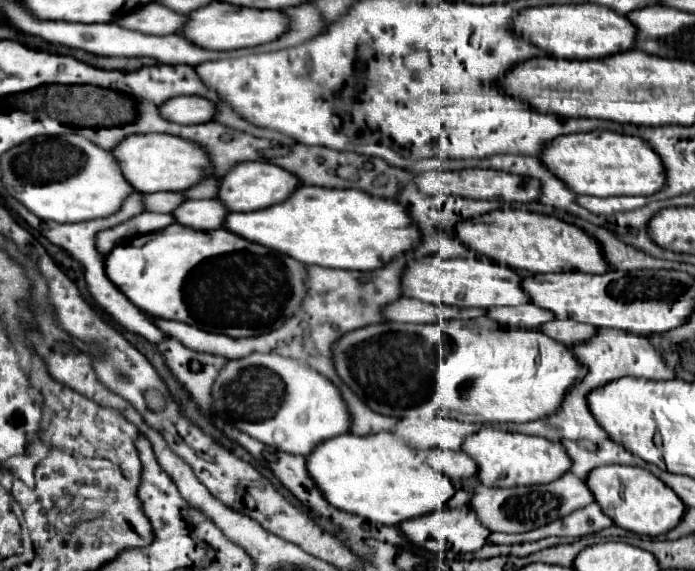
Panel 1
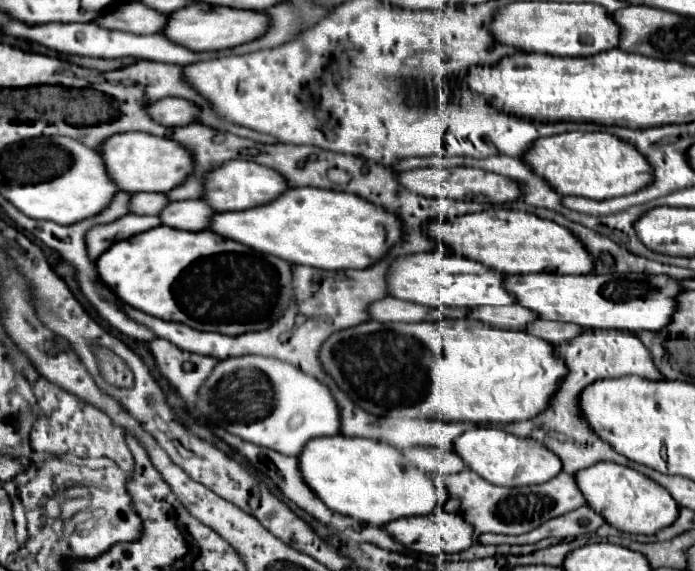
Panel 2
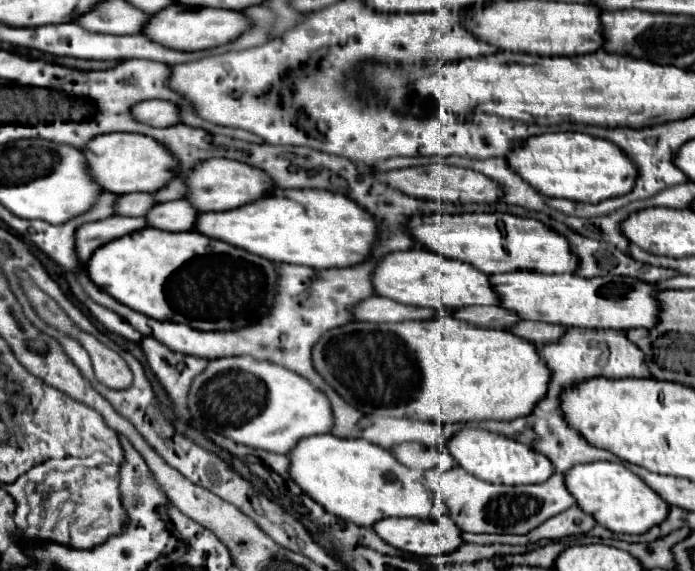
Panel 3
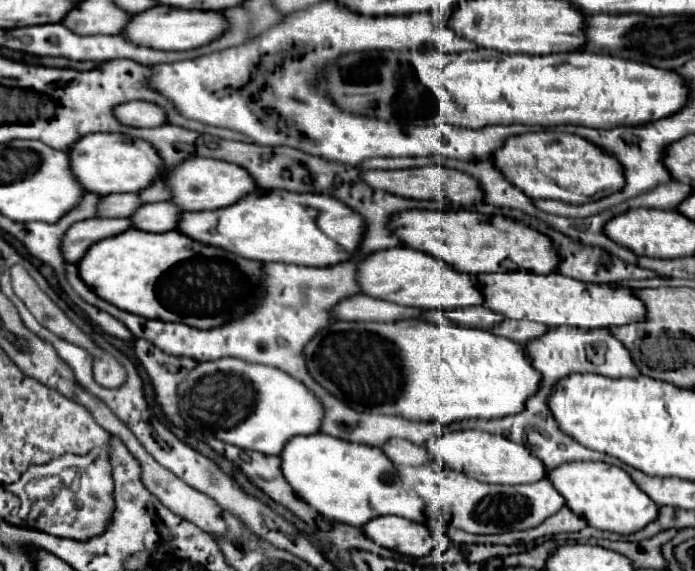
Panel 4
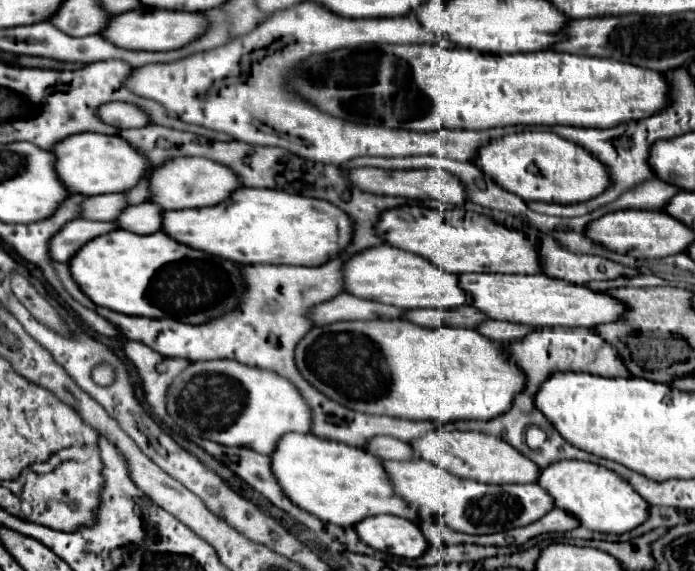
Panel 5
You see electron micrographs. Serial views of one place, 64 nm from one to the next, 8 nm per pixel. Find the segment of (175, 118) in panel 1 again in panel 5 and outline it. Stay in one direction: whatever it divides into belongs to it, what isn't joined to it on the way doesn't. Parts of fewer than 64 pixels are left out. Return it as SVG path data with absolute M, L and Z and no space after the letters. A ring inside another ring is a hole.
M126 102L102 104L98 108L98 116L102 122L116 128L142 128L148 124L148 116L140 108Z

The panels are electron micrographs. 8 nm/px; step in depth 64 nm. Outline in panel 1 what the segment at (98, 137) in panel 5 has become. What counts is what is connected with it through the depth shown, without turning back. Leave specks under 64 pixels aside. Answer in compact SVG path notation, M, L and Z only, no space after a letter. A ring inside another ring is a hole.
M132 134L112 148L112 156L120 166L126 182L140 194L148 192L178 192L194 186L210 172L208 156L198 144L174 138L170 134Z

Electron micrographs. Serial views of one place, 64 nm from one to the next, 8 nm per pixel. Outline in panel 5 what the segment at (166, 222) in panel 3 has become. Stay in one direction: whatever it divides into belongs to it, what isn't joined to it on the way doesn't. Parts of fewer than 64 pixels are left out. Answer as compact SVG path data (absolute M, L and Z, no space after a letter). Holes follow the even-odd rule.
M142 202L136 206L126 206L114 224L120 230L128 230L134 234L154 234L158 232L158 222L162 222L162 212L158 206L150 206L150 202Z

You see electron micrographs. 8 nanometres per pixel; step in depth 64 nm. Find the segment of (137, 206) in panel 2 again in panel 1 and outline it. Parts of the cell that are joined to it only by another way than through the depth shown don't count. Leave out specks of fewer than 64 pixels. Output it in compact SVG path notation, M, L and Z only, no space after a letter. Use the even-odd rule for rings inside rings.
M154 192L154 194L144 194L142 198L142 208L144 212L170 212L178 202L186 200L178 192Z

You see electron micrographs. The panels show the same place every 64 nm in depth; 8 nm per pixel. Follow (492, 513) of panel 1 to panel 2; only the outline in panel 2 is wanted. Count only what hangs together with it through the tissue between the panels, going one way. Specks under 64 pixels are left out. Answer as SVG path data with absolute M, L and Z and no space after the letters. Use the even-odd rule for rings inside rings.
M464 470L458 474L430 474L436 486L446 490L448 498L454 498L460 502L458 514L476 530L476 532L494 532L494 534L520 534L520 532L530 532L538 528L542 522L562 516L570 510L576 510L578 506L584 504L584 498L574 482L574 476L560 472L552 480L536 486L522 486L522 488L504 488L504 486L494 486L478 474Z

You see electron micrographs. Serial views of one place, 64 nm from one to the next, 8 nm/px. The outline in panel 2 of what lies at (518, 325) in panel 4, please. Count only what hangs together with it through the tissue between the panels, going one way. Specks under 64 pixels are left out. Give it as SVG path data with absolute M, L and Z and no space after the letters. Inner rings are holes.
M534 320L528 322L524 328L526 334L532 334L536 338L542 338L554 346L568 342L570 338L578 336L582 330L578 330L578 326L566 326L566 322L542 322L542 320Z

